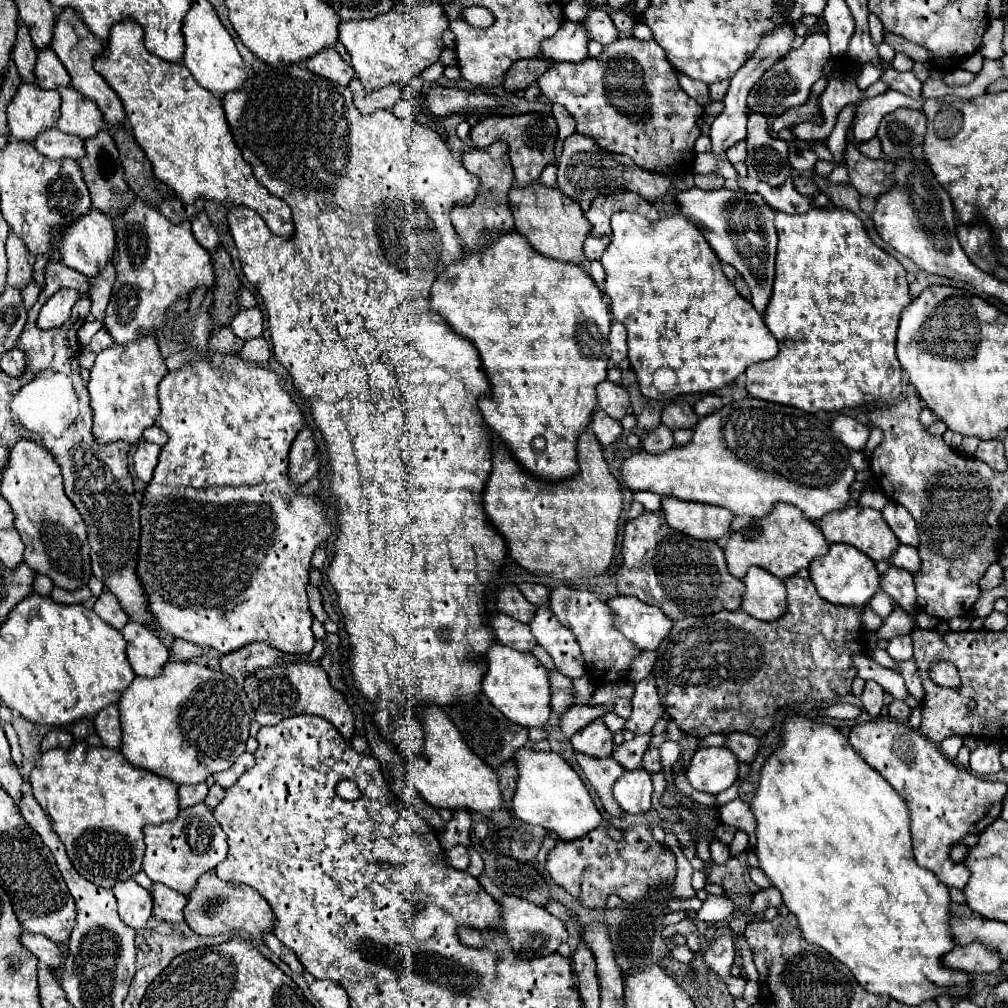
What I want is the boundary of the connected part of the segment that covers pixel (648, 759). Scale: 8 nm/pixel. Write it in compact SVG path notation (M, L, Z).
M649 747L643 755L643 769L649 773L661 773L663 765L661 765L661 757L659 757L659 749Z

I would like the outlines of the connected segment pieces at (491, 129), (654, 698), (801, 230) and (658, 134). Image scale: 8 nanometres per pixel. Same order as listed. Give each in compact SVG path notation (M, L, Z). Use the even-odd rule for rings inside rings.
M525 113L525 115L511 115L511 117L487 117L479 121L471 129L471 141L475 149L489 147L497 141L507 143L509 157L515 173L517 185L525 187L539 179L541 171L547 165L555 163L555 143L557 143L557 123L551 115L539 115L539 113Z
M647 675L639 683L635 683L635 695L631 703L633 703L633 713L631 713L631 719L625 723L625 727L635 735L649 733L665 713L663 701L659 701L659 695L657 695L653 675Z
M813 207L811 211L807 211L803 215L787 215L787 213L779 211L779 213L775 213L775 227L777 227L777 235L779 235L777 261L775 261L775 283L773 283L773 293L771 293L769 305L763 313L763 321L765 321L767 329L773 333L773 337L779 341L779 355L769 359L769 361L763 361L763 363L749 365L749 369L745 371L745 375L747 375L747 383L745 383L747 393L755 399L765 399L765 401L771 401L771 403L803 409L805 413L841 411L845 407L851 409L851 407L865 405L865 403L871 403L871 401L881 401L881 403L895 401L901 395L901 365L899 365L899 359L897 359L897 353L895 353L895 337L897 337L901 311L911 303L909 283L905 279L903 265L893 255L889 255L883 249L879 249L877 245L873 245L871 237L863 229L861 219L857 219L847 209L837 209L837 207L819 209L819 207Z
M621 37L605 45L601 55L595 59L587 57L581 63L557 63L549 67L537 83L551 103L563 105L575 117L577 131L591 135L603 149L629 155L641 169L651 173L675 175L693 169L693 145L701 135L697 119L703 115L703 107L681 89L675 69L665 61L665 51L655 41Z

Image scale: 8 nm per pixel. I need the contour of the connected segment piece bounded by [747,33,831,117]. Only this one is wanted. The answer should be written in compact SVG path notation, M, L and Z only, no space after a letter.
M815 33L811 37L805 39L803 47L789 51L777 65L773 65L773 69L765 71L761 81L757 81L757 85L753 85L749 99L747 99L747 107L751 111L757 111L765 117L779 117L783 115L787 109L803 105L811 93L811 87L817 79L823 77L823 65L825 61L831 57L829 53L829 39L823 33Z

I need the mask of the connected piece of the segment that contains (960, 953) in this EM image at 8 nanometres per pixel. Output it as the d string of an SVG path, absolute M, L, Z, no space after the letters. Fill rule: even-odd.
M981 943L957 945L951 953L943 957L943 963L949 969L961 969L967 973L993 973L1001 967L1001 957L997 949L989 949Z

